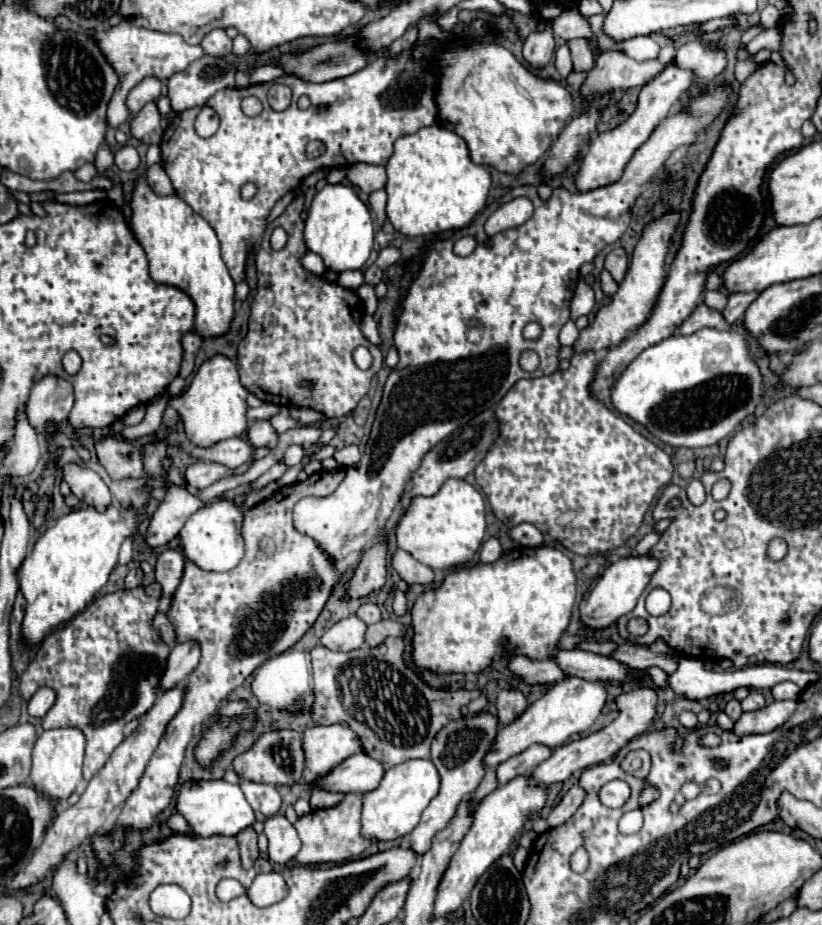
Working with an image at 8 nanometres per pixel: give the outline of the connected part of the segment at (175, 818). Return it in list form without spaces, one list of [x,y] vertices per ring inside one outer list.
[[[172,814],[168,818],[168,826],[178,834],[190,834],[190,824],[186,822],[186,818],[182,814]]]

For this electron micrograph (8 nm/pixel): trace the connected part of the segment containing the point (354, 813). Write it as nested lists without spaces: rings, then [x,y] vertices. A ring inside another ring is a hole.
[[[346,794],[346,798],[338,806],[320,808],[320,810],[314,810],[314,812],[298,818],[294,828],[302,840],[302,848],[296,854],[296,860],[300,864],[326,864],[326,862],[342,864],[342,862],[362,856],[374,844],[374,840],[364,838],[360,832],[360,828],[362,828],[360,810],[362,810],[362,796]]]

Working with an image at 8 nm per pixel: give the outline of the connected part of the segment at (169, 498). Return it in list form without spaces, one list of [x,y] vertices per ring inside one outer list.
[[[170,486],[166,492],[166,498],[154,512],[150,526],[144,534],[144,540],[156,548],[156,546],[166,546],[176,540],[178,532],[186,524],[186,520],[198,510],[206,506],[196,494],[188,492],[184,486]]]

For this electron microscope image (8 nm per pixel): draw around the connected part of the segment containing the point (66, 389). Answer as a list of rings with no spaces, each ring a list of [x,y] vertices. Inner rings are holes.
[[[44,376],[32,386],[26,402],[26,412],[30,424],[38,430],[38,434],[42,434],[46,422],[62,422],[64,418],[68,418],[72,406],[72,384],[58,376]]]

